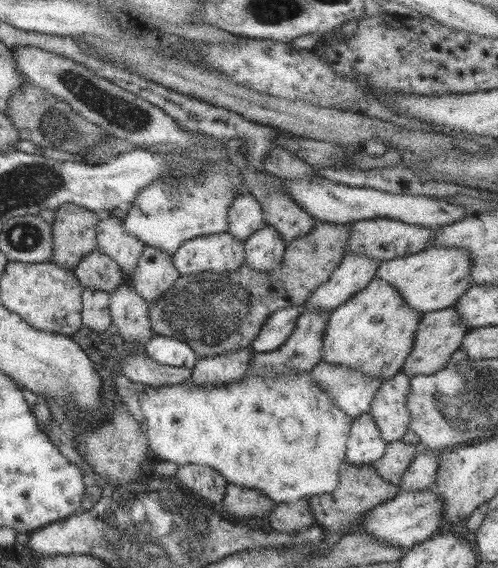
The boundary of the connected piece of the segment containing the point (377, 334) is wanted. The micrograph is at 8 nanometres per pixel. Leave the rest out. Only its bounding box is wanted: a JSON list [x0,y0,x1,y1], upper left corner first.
[321,276,423,379]

